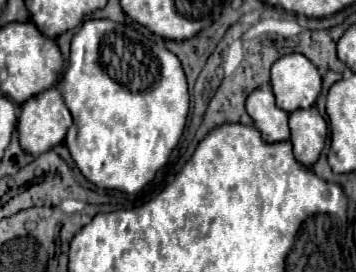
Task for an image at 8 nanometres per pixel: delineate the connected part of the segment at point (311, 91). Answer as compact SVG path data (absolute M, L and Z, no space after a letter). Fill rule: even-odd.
M285 54L271 66L271 86L277 106L293 112L315 104L321 92L321 74L303 54Z

